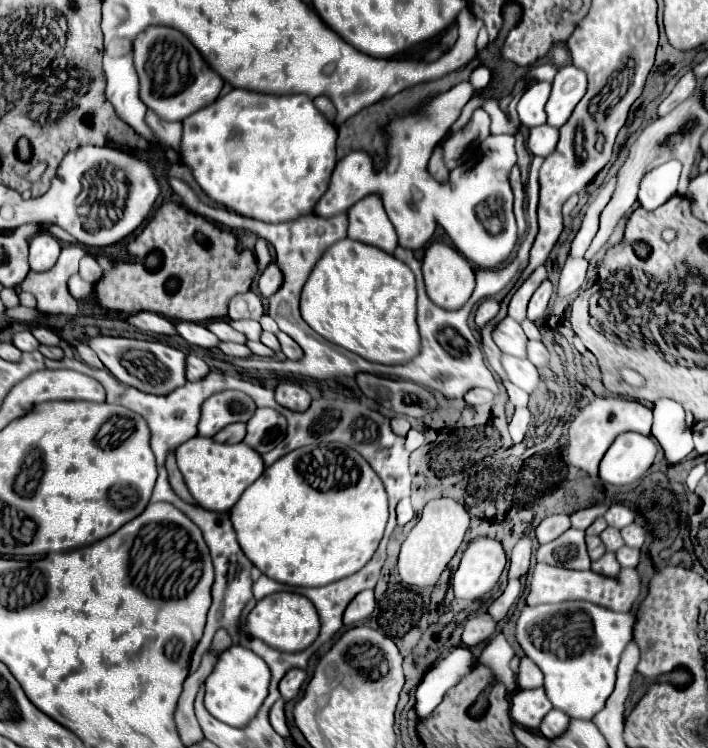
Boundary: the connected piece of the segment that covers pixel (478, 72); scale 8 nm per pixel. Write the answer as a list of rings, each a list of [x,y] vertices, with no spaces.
[[[477,66],[477,68],[471,72],[469,82],[473,84],[475,90],[483,90],[483,88],[487,88],[489,82],[491,82],[491,70],[489,70],[487,66]]]

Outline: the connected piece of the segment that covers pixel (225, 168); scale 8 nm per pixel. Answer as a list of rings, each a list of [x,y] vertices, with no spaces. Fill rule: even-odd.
[[[231,90],[229,94],[217,98],[213,104],[205,106],[203,110],[191,114],[189,118],[183,120],[183,142],[181,142],[181,150],[183,150],[183,164],[187,164],[193,170],[195,180],[199,182],[199,186],[219,204],[247,216],[247,218],[255,218],[261,222],[287,222],[293,218],[299,218],[301,214],[311,214],[315,202],[325,194],[331,172],[335,168],[335,142],[337,142],[337,130],[331,122],[327,122],[327,118],[323,118],[323,114],[319,114],[319,110],[315,108],[313,100],[307,94],[261,94],[261,92],[253,92],[253,90]]]

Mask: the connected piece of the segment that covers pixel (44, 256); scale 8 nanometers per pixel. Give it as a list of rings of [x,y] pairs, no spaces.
[[[47,230],[35,234],[29,240],[29,266],[33,272],[45,272],[55,266],[59,258],[61,244],[57,238],[53,238]]]

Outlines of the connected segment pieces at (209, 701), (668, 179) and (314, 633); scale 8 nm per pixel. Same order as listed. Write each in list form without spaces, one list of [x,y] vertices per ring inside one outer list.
[[[233,644],[219,656],[213,672],[205,680],[205,708],[217,720],[231,724],[235,728],[243,728],[255,718],[259,706],[267,698],[269,680],[271,680],[271,674],[263,658],[259,658],[253,650],[241,644]]]
[[[669,160],[645,174],[639,188],[639,202],[645,210],[655,210],[677,192],[681,162]]]
[[[275,592],[257,602],[257,606],[247,614],[245,628],[241,630],[249,638],[259,638],[275,650],[301,652],[319,636],[319,614],[309,598],[293,592]]]

